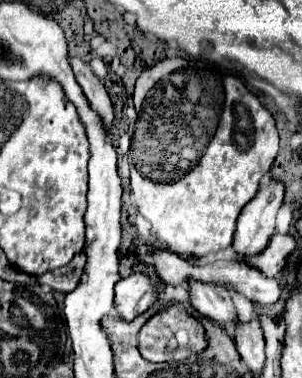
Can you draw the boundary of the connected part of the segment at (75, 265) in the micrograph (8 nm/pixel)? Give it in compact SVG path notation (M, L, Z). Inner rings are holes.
M81 250L73 256L73 260L61 268L55 268L51 272L45 272L43 276L39 276L39 284L41 286L49 286L51 290L59 290L59 292L71 292L79 286L83 268L87 264L87 252Z

